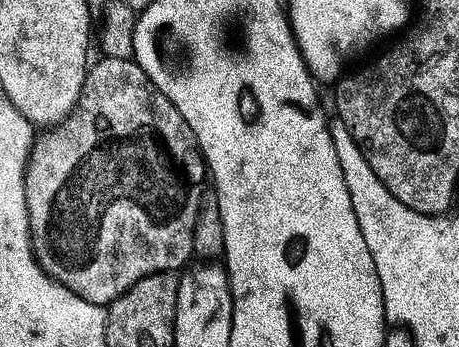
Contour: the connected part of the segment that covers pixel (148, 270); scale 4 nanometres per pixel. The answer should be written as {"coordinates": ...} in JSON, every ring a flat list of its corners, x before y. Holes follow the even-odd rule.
{"coordinates":[[105,56,99,57,99,59,98,63,95,61,87,69,84,88,76,108,59,126,43,133,46,135,43,138,41,135,35,141,30,155,30,165,26,168,26,199,30,217,30,239,34,245,34,255,40,268,49,278,56,280,64,288,68,288,68,292,80,296,80,300,88,300,88,304,93,306,109,308,113,302,120,300,120,296,124,296,132,287,140,284,140,280,150,278,153,274,182,272,191,265,190,258,195,257,196,220,200,216,203,197,208,192,208,171,192,128,188,128,184,116,180,116,180,112,172,104,172,100,162,98,160,102,162,114,158,111,158,106,154,103,154,98,159,97,158,89,156,84,152,84,152,80,144,72,144,68,140,68,135,59,116,60],[157,214,162,222,153,222,153,218]]}

